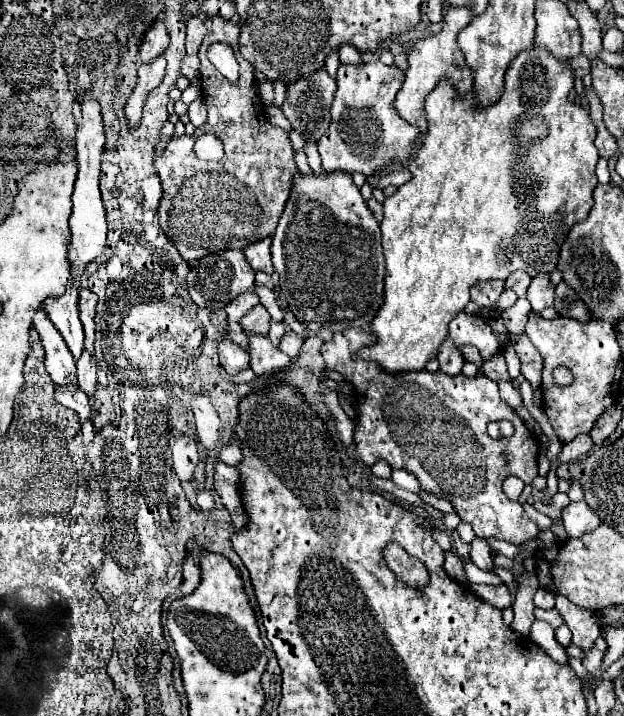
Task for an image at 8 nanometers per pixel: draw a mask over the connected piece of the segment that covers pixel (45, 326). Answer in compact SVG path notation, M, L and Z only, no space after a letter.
M39 309L37 315L33 317L33 327L37 329L37 333L41 337L41 345L45 349L45 369L51 375L53 383L57 387L75 385L77 383L75 359L71 357L71 351L67 349L67 345L63 345L61 333L47 319L43 309Z

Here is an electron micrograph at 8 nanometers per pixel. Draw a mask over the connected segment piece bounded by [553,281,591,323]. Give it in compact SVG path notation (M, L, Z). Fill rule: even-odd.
M561 281L555 287L555 303L553 303L553 307L561 317L577 319L579 323L591 321L591 311L583 305L583 301L579 301L575 291L571 287L567 287L565 281Z

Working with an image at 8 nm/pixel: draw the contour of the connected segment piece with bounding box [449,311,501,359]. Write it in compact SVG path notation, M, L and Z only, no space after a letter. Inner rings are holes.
M465 311L457 313L455 319L449 323L449 337L455 341L457 347L467 343L475 345L483 359L491 359L501 349L501 343L493 335L487 321L479 315L467 315Z

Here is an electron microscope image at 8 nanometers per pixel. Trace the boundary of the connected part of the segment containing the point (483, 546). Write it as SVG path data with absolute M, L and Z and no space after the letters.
M475 537L471 541L471 551L469 551L471 561L479 567L479 569L493 569L493 555L491 555L491 547L487 543L487 539Z

